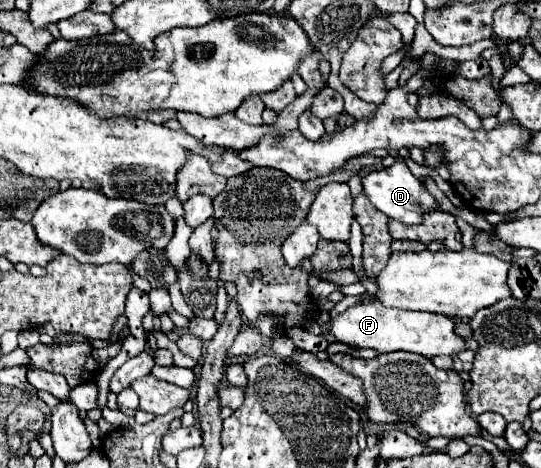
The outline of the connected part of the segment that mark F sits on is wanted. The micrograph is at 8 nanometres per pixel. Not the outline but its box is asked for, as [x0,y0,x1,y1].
[331,301,465,359]

